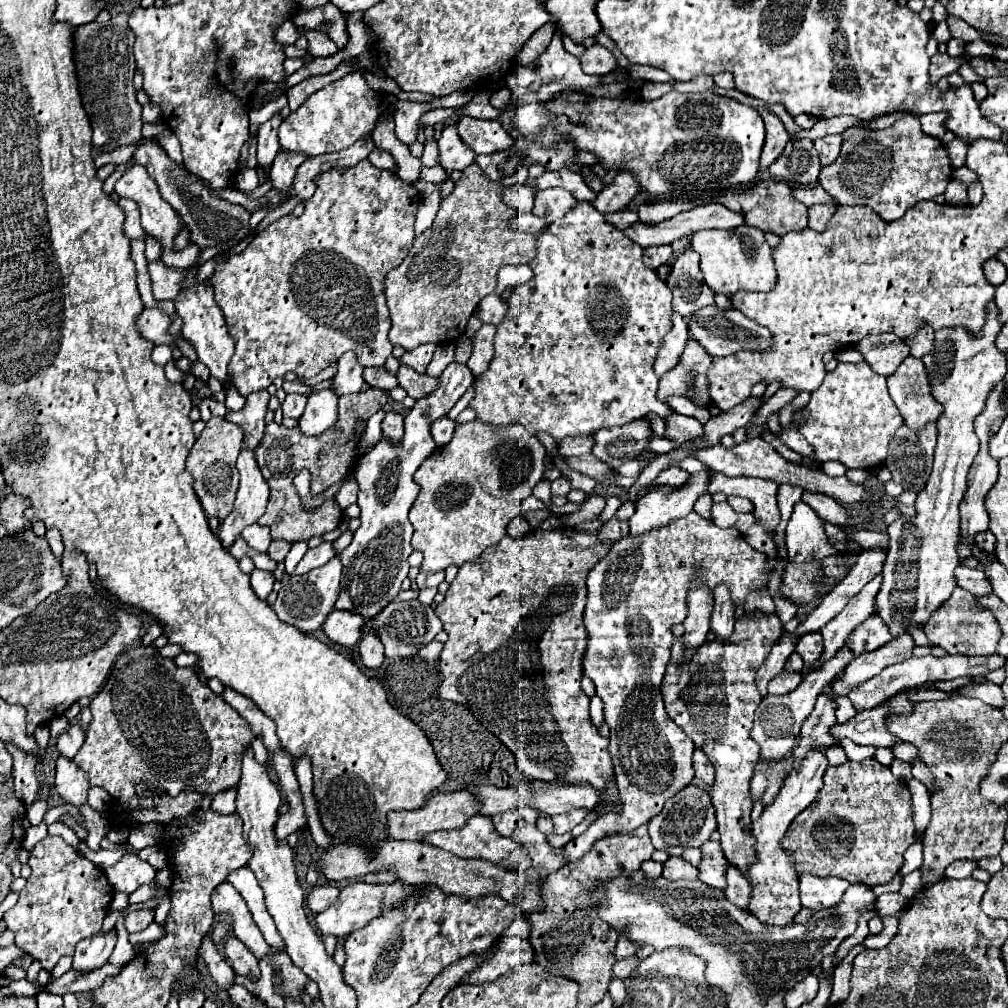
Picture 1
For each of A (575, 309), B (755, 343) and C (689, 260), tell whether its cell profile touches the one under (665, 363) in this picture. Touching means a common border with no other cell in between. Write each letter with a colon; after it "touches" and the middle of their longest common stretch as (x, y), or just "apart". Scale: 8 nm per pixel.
A: touches (661, 344)
B: touches (687, 329)
C: touches (680, 314)

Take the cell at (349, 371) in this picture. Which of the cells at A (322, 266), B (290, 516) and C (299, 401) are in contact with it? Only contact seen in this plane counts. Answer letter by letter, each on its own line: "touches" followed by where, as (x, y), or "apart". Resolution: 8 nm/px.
A: touches (356, 358)
B: touches (349, 393)
C: apart

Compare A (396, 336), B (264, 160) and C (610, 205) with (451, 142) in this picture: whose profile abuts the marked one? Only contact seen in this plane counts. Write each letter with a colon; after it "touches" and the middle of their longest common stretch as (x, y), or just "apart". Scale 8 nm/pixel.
A: touches (467, 166)
B: apart
C: apart

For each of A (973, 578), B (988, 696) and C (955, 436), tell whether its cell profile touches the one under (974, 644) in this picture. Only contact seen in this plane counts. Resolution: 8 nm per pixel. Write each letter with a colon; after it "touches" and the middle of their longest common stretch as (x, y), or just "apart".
A: touches (967, 590)
B: apart
C: touches (940, 608)

